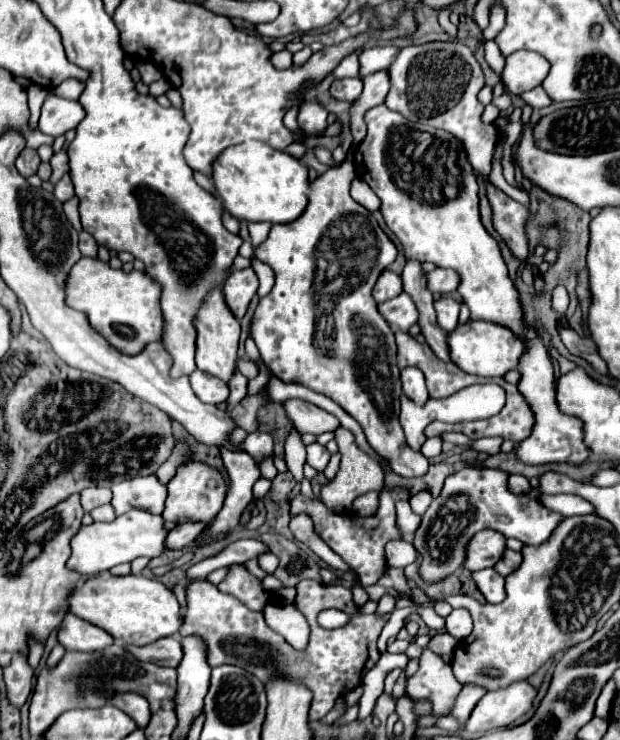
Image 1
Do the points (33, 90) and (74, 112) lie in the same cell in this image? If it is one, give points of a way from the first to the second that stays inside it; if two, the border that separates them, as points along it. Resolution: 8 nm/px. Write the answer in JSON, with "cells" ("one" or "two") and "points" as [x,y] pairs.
{"cells":"two","points":[[37,128],[42,105],[44,104],[44,101],[47,99],[47,96],[50,93]]}

